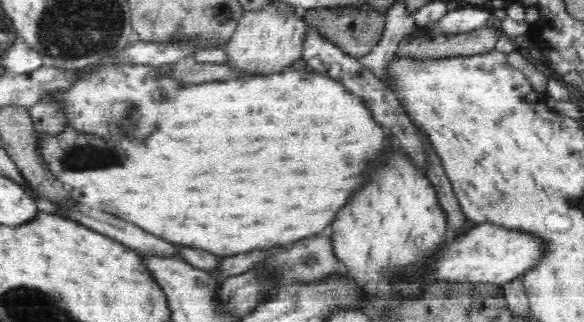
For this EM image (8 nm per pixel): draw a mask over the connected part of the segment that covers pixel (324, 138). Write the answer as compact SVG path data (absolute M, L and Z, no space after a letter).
M286 69L281 73L266 76L246 76L240 79L232 78L190 85L166 99L166 117L158 125L160 131L152 133L140 147L132 147L130 139L124 133L106 141L100 135L93 135L93 132L77 131L76 128L66 126L58 135L39 135L37 144L39 157L46 162L47 169L59 182L62 182L64 189L76 202L102 209L124 221L136 223L144 231L158 235L164 241L198 247L199 250L209 251L220 258L235 256L252 249L262 249L262 247L286 245L290 241L298 241L326 229L336 219L336 213L346 205L346 199L350 199L350 195L354 195L354 191L358 191L362 183L366 183L366 163L370 163L370 159L378 159L378 155L386 151L386 139L388 139L384 135L384 128L380 127L360 96L354 95L347 87L326 75L312 73L311 69L305 71Z

